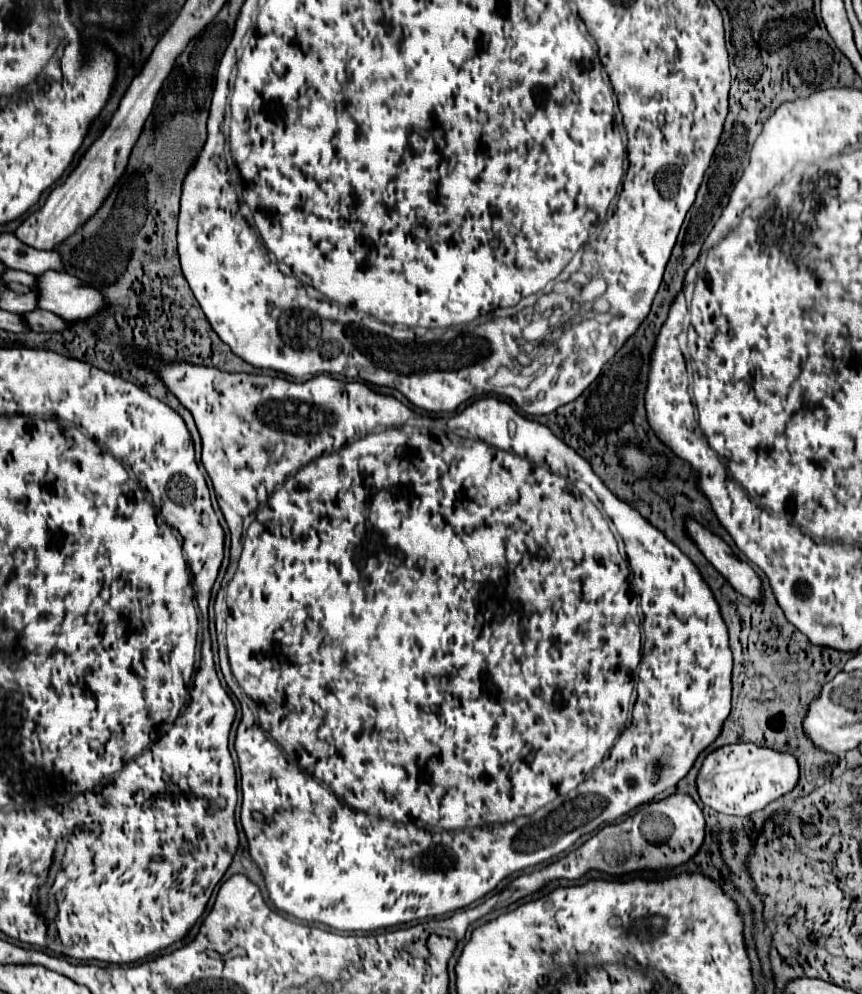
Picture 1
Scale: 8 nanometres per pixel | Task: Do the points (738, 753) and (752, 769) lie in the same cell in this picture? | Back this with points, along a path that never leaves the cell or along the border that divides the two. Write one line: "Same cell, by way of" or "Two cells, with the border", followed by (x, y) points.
Same cell, by way of (748, 760)

